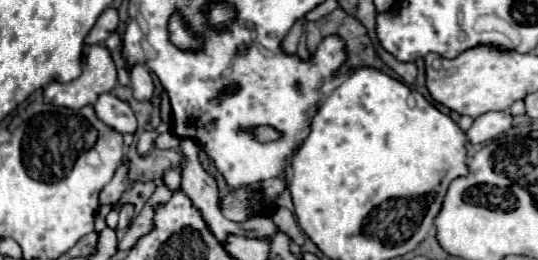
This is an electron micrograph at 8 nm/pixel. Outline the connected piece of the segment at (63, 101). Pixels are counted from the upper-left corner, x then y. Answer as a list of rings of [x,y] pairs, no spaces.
[[[86,45],[82,75],[70,83],[50,83],[44,89],[44,101],[68,109],[80,109],[92,105],[102,91],[112,91],[116,81],[116,65],[108,47]]]

